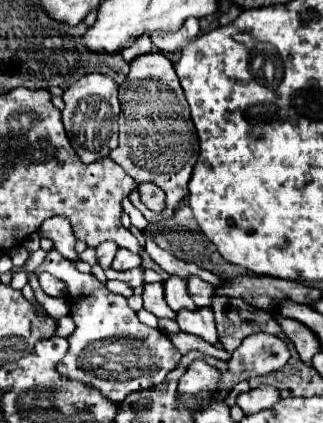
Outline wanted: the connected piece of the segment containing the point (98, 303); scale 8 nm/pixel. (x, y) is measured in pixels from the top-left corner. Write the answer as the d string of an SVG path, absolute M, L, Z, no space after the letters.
M51 250L35 272L49 272L67 284L67 300L75 330L67 338L69 350L65 358L57 364L61 376L89 384L103 392L107 400L121 402L129 392L161 384L167 372L179 364L181 354L173 348L165 332L141 324L123 296L109 292L93 274L75 270L57 250Z

